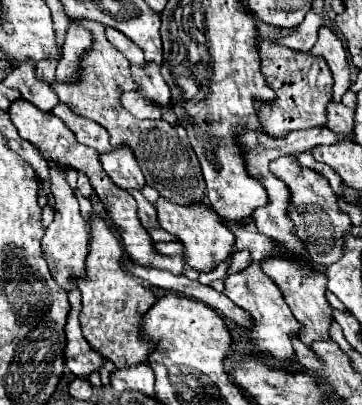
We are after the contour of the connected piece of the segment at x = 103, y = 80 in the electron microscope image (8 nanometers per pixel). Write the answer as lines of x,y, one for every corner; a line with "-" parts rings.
86,20
86,28
94,28
94,50
90,50
90,56
86,56
86,72
82,72
82,80
78,80
74,88
66,88
66,84
58,82
52,84
60,102
70,106
78,116
90,118
104,126
110,134
112,148
128,146
138,166
142,168
146,184
156,188
162,198
182,206
202,204
206,200
206,182
200,170
198,156
194,154
190,144
184,144
178,138
172,124
164,120
138,120
122,108
120,94
128,90
138,90
138,84
134,82
130,72
130,62
108,42
102,24

